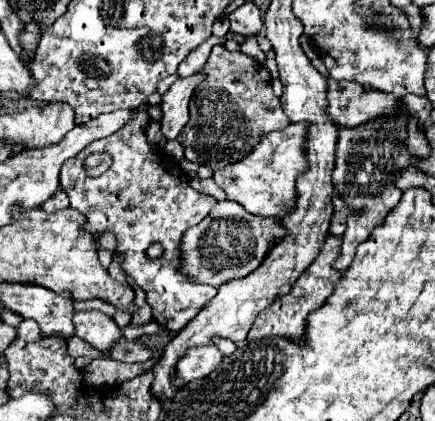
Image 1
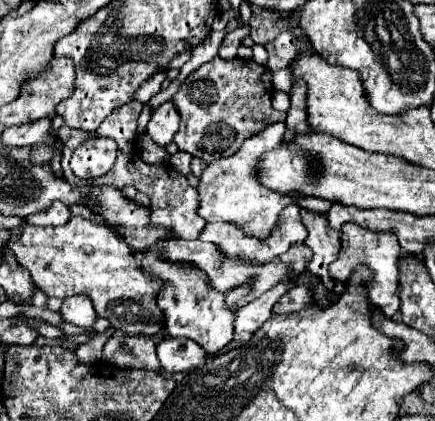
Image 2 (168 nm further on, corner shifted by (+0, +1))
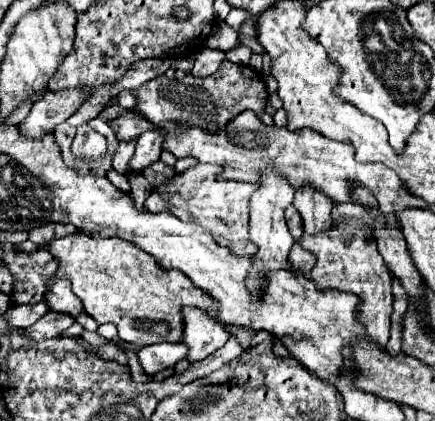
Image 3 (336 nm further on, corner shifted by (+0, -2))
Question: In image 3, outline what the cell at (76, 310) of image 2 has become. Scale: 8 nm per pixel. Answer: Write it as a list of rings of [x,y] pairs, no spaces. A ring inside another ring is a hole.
[[[52,279],[48,283],[48,291],[46,291],[46,303],[52,311],[60,311],[60,313],[66,313],[70,317],[78,317],[84,307],[80,303],[80,299],[72,293],[70,289],[70,281],[68,279]]]

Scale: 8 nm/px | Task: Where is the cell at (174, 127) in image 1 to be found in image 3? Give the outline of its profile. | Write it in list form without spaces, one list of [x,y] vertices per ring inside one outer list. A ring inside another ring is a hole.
[[[146,131],[140,135],[136,143],[136,153],[130,163],[130,173],[140,173],[144,167],[148,167],[152,161],[160,159],[162,153],[164,135],[158,131]]]

